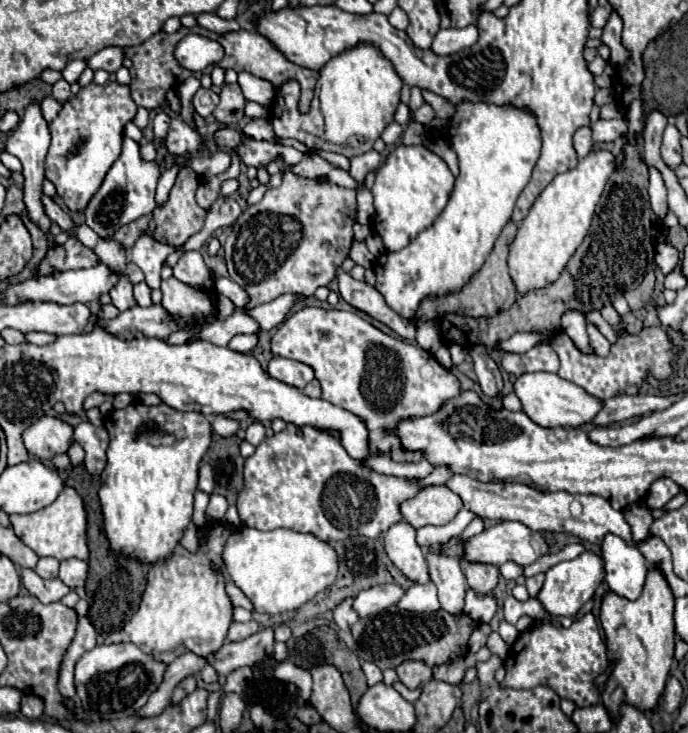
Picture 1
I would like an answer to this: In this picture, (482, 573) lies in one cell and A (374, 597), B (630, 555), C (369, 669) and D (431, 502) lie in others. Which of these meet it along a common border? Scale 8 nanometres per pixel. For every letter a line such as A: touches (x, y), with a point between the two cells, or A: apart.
A: apart
B: apart
C: apart
D: apart

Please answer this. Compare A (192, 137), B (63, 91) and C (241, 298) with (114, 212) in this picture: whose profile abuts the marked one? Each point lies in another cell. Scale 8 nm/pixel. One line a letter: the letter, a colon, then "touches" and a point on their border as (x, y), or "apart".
A: apart
B: apart
C: apart

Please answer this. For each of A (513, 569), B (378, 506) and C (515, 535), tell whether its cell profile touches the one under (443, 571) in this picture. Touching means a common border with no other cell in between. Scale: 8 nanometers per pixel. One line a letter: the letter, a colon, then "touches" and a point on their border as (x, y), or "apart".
A: apart
B: apart
C: touches (449, 556)

